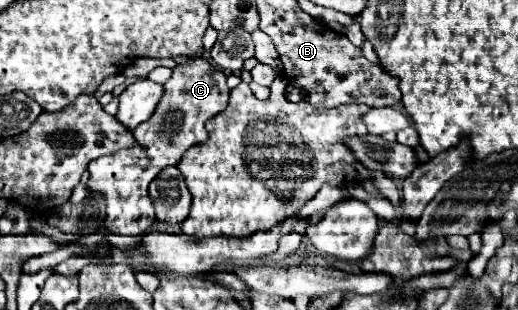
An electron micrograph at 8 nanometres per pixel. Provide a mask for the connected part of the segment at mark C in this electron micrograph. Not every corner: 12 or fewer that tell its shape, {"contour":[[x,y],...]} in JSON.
{"contour":[[196,55],[172,69],[134,147],[94,159],[104,225],[146,235],[148,183],[208,141],[226,75]]}

